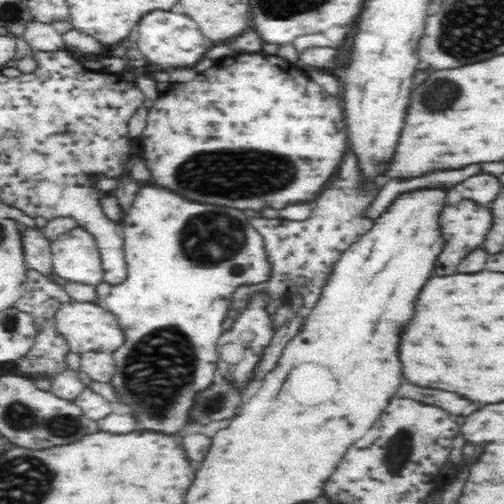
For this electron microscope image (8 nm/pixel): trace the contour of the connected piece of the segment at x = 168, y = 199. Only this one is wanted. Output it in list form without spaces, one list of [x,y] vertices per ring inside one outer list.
[[[154,184],[138,191],[125,211],[122,232],[127,277],[124,282],[102,281],[94,287],[96,303],[113,314],[124,337],[122,344],[112,351],[115,373],[109,383],[119,402],[130,408],[140,430],[182,436],[192,424],[190,412],[194,410],[196,396],[219,379],[217,346],[224,334],[222,320],[230,309],[232,292],[244,282],[262,282],[268,278],[264,241],[246,216],[244,220],[228,220],[226,207],[198,206]]]

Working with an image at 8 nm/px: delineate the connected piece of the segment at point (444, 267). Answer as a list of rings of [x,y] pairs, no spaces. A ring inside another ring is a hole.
[[[462,200],[456,206],[442,207],[438,212],[438,226],[444,238],[444,246],[442,246],[442,252],[438,254],[432,274],[450,276],[450,274],[456,274],[456,266],[460,264],[460,260],[466,258],[474,248],[478,248],[484,242],[484,234],[488,232],[488,226],[490,226],[490,214],[488,214],[488,208],[480,208],[470,200]]]

